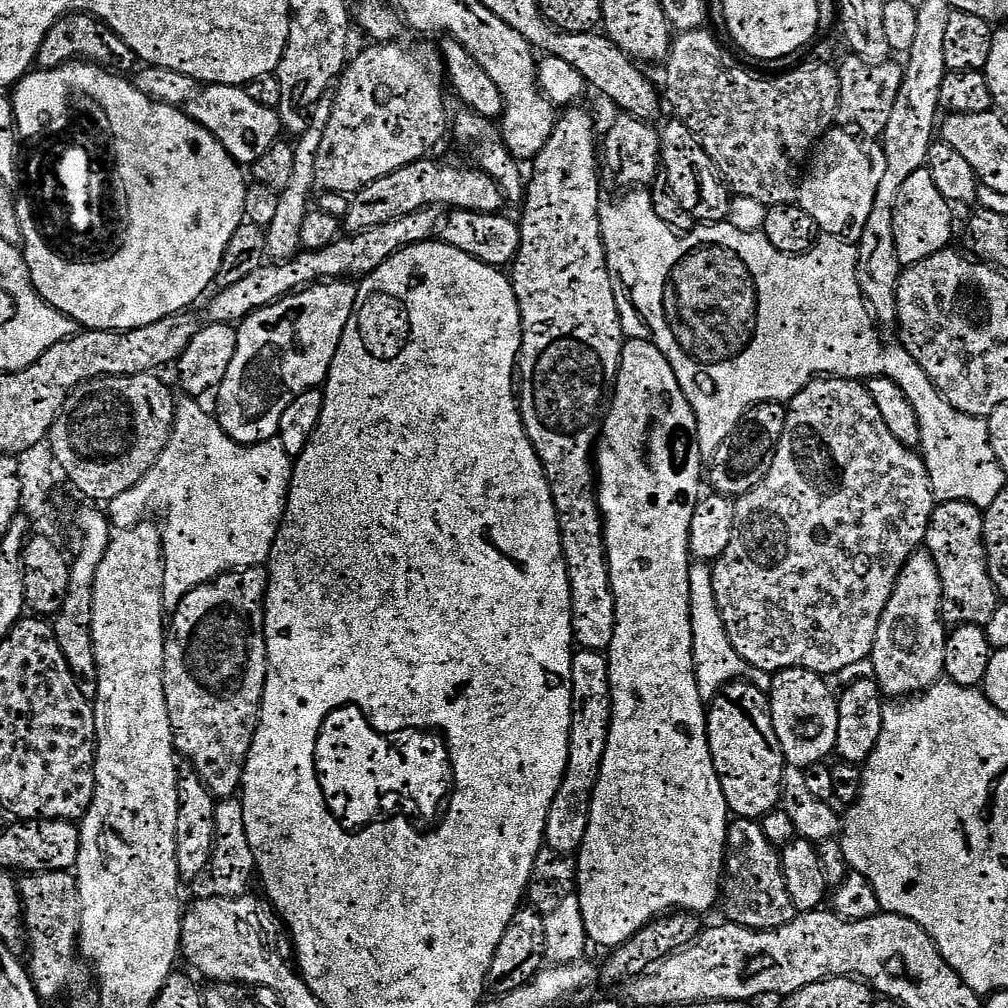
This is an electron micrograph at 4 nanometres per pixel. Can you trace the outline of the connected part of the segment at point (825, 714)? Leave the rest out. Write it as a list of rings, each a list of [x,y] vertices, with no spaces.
[[[787,668],[775,673],[770,689],[772,721],[782,746],[785,761],[793,768],[808,768],[811,764],[823,764],[836,750],[838,742],[837,693],[827,679],[805,668]]]

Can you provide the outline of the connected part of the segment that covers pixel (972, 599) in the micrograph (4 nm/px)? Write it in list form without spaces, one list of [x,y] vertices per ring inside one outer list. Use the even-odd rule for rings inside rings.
[[[945,500],[937,503],[928,524],[926,551],[934,558],[944,591],[942,616],[949,625],[985,626],[1002,603],[988,569],[988,550],[984,547],[984,512],[970,502]]]

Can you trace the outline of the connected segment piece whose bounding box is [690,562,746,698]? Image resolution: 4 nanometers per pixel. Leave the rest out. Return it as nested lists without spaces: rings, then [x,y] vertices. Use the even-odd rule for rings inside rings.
[[[693,563],[690,570],[690,620],[692,622],[692,653],[696,666],[698,690],[705,697],[711,698],[723,690],[734,680],[745,675],[744,659],[734,650],[730,642],[730,634],[726,634],[726,626],[722,622],[722,614],[718,610],[718,598],[714,594],[714,578],[712,568],[707,563]]]

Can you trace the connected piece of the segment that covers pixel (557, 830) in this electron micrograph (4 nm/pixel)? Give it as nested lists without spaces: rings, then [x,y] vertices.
[[[580,648],[572,654],[572,729],[570,730],[570,750],[566,774],[562,778],[562,786],[550,806],[550,814],[546,818],[544,843],[547,848],[563,856],[579,853],[582,842],[586,838],[586,826],[590,826],[590,810],[594,798],[594,786],[598,786],[598,778],[602,770],[602,758],[606,754],[606,742],[612,725],[612,687],[610,686],[610,670],[608,657],[604,652],[595,652],[589,648]]]

